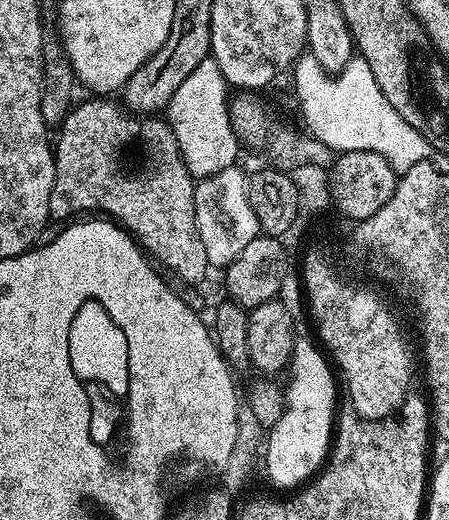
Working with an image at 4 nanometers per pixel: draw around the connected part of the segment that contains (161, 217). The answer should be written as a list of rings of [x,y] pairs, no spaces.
[[[88,97],[85,103],[77,102],[72,110],[68,112],[63,123],[58,128],[58,134],[54,139],[54,154],[56,156],[56,176],[54,177],[54,189],[50,193],[50,209],[49,213],[53,220],[68,219],[75,211],[92,211],[97,207],[97,212],[103,213],[105,216],[111,217],[119,226],[123,227],[125,231],[131,233],[137,244],[156,263],[166,265],[170,269],[174,269],[174,273],[178,273],[178,277],[182,277],[188,283],[199,284],[200,278],[210,271],[208,265],[208,258],[206,257],[206,248],[202,246],[202,237],[198,237],[198,225],[194,221],[194,189],[196,183],[194,177],[186,169],[184,158],[180,156],[178,149],[178,141],[174,137],[172,128],[168,126],[167,122],[160,117],[137,117],[135,114],[129,113],[123,106],[108,103],[107,98],[104,97]]]

